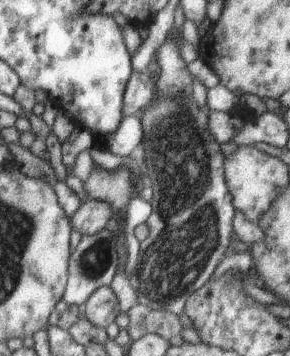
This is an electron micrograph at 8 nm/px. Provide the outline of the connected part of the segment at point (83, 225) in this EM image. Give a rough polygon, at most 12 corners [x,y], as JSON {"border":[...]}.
{"border":[[88,198],[70,219],[77,232],[92,235],[107,228],[112,208]]}

